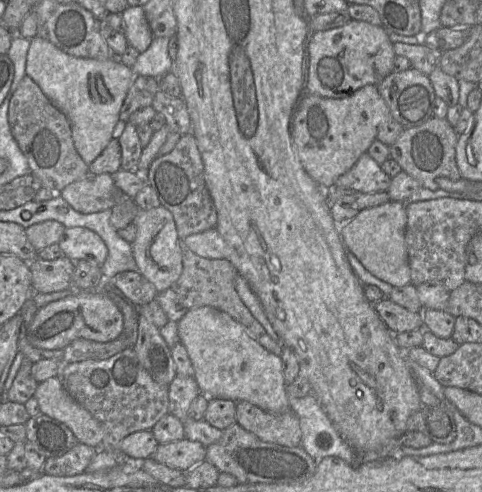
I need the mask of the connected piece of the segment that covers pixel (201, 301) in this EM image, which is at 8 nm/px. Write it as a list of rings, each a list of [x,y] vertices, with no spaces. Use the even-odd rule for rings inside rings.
[[[181,241],[181,253],[183,258],[183,271],[180,278],[171,289],[177,294],[181,304],[188,310],[199,307],[213,307],[226,312],[237,322],[242,324],[253,339],[274,355],[280,356],[282,344],[273,340],[264,327],[251,314],[239,297],[235,288],[237,269],[228,259],[207,259],[190,251]]]

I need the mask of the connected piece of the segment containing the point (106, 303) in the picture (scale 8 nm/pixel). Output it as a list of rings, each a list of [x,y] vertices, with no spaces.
[[[100,290],[71,292],[70,295],[38,308],[27,329],[29,342],[37,348],[60,350],[76,339],[110,342],[123,331],[123,315],[114,301]]]

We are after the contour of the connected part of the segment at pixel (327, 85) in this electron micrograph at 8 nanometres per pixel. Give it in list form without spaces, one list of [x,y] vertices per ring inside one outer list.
[[[353,19],[341,27],[314,32],[308,54],[307,93],[331,99],[348,97],[369,84],[378,85],[393,71],[396,57],[383,26]]]

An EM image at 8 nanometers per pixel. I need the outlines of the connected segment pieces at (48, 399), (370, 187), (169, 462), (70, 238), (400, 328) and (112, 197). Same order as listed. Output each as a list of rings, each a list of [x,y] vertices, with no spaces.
[[[58,377],[38,383],[34,397],[41,413],[68,426],[80,443],[101,448],[104,431],[100,422],[69,395]]]
[[[364,153],[356,164],[340,176],[335,186],[349,188],[363,193],[384,192],[392,178],[368,153]]]
[[[188,438],[159,444],[153,458],[166,466],[186,472],[206,459],[206,447]]]
[[[84,227],[66,228],[58,242],[65,257],[72,261],[88,261],[102,266],[108,256],[108,248],[102,238]]]
[[[387,297],[376,302],[374,308],[393,334],[424,328],[422,312],[409,311]]]
[[[111,174],[91,175],[67,185],[59,195],[77,212],[92,214],[131,200],[120,190]]]

